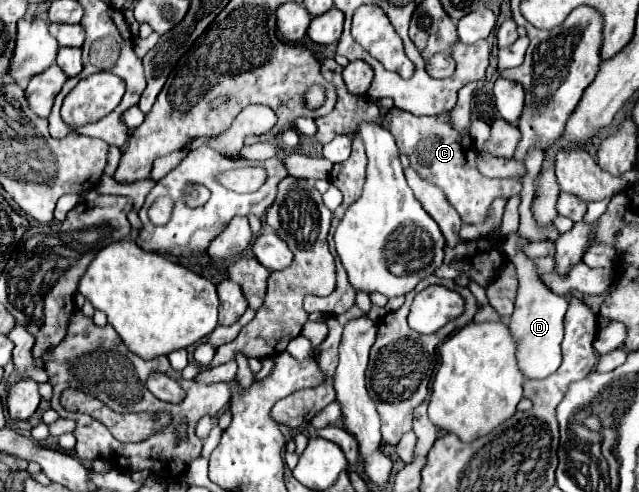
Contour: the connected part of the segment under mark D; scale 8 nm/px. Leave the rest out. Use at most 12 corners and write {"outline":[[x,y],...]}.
{"outline":[[518,235],[510,331],[526,379],[562,363],[568,299],[540,279]]}

